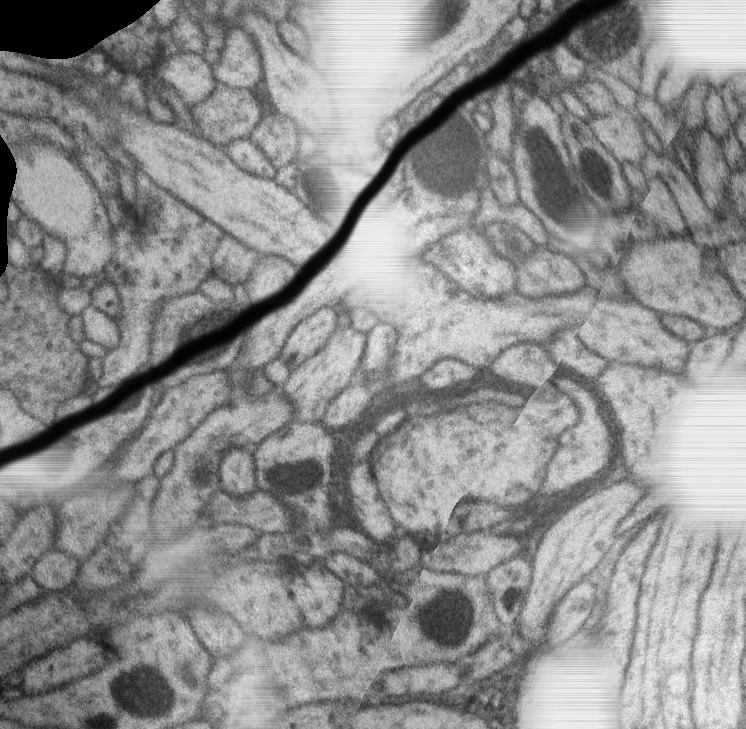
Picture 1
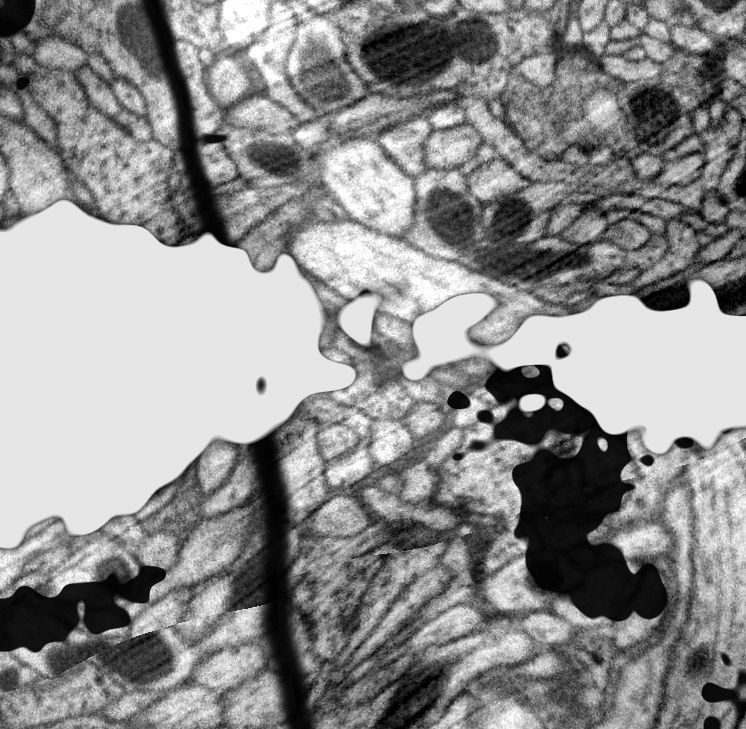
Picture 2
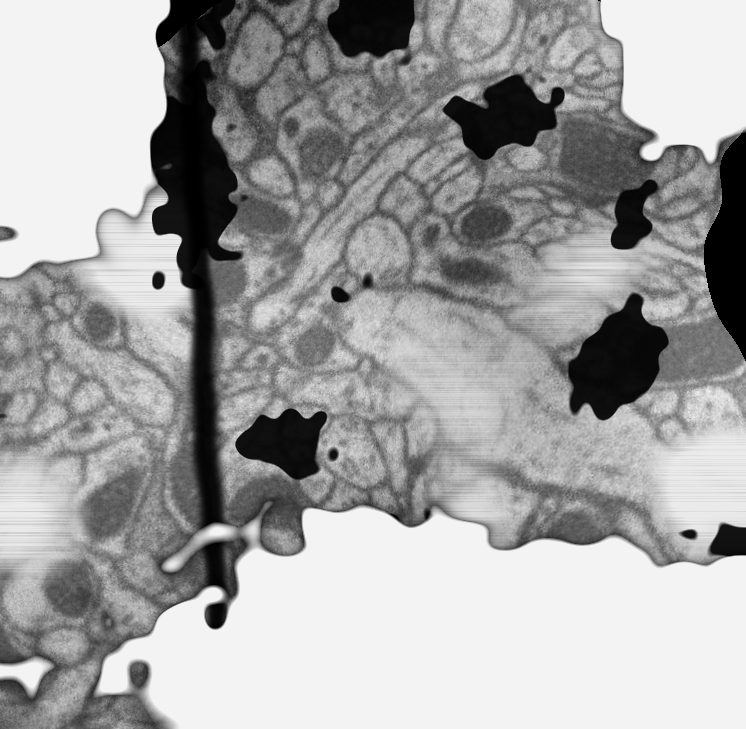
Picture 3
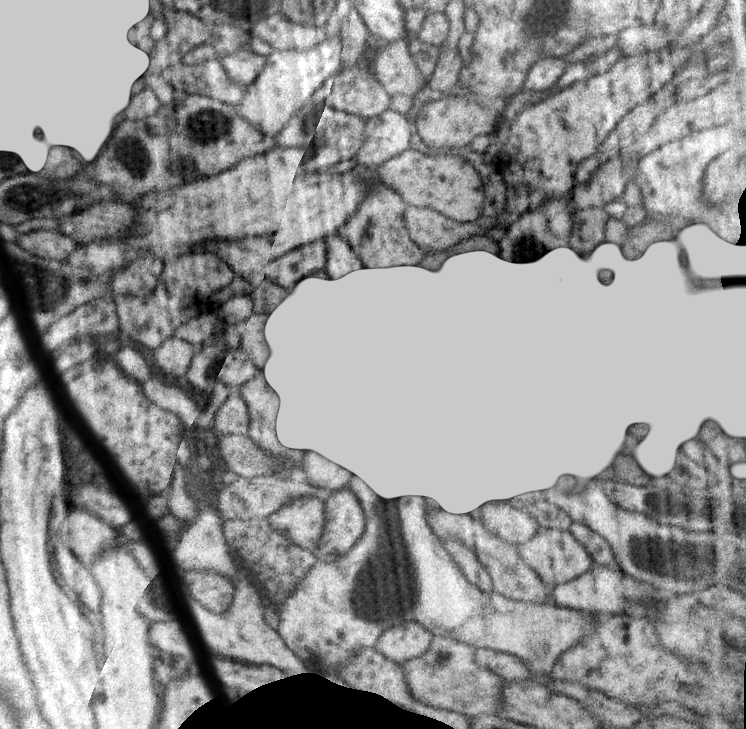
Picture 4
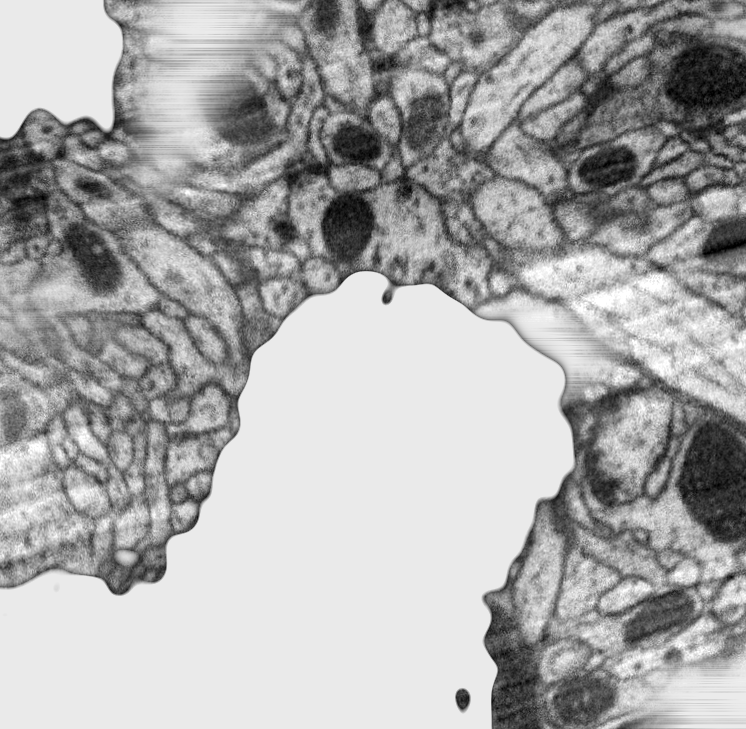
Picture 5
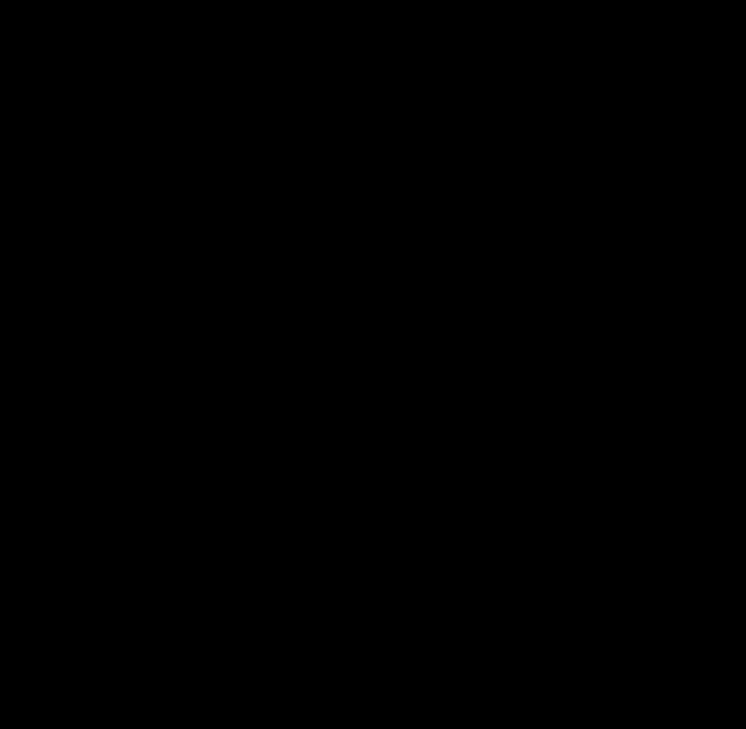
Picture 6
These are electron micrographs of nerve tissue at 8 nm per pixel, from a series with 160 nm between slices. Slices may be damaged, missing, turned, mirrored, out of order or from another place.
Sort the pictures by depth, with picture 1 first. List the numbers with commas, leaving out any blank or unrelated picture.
1, 4, 2, 3, 5

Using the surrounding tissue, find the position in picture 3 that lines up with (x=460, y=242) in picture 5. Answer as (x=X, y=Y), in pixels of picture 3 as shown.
(x=349, y=312)

